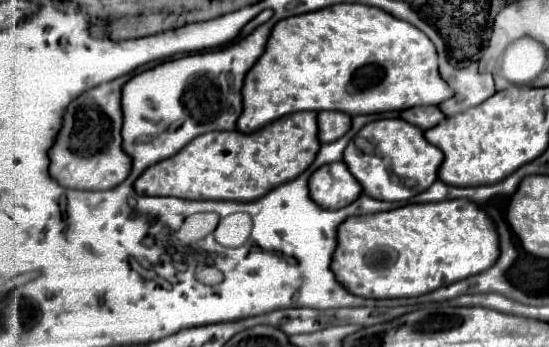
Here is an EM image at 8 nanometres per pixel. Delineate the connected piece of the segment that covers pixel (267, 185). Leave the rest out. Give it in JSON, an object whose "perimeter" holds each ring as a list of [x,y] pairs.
{"perimeter":[[[287,114],[257,132],[207,132],[193,138],[175,156],[149,166],[133,184],[137,194],[177,196],[183,200],[239,200],[265,196],[275,186],[297,178],[315,160],[321,142],[317,138],[317,114]]]}

